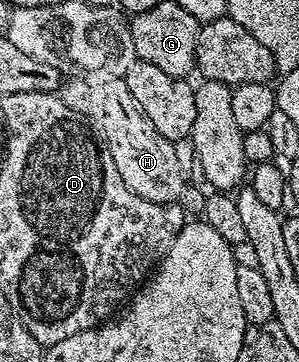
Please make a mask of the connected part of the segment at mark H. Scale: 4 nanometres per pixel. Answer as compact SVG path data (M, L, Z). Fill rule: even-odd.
M123 78L106 81L69 79L61 89L60 97L100 135L105 151L114 160L122 182L132 192L160 205L173 205L180 200L188 180L184 178L184 168L177 152L179 149L175 143L166 140L142 114Z

